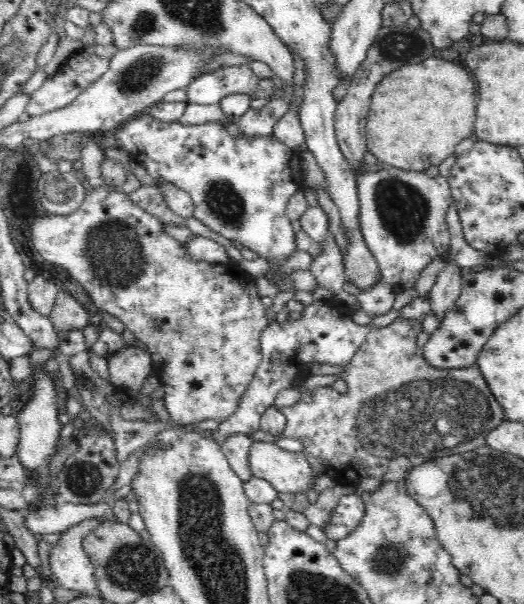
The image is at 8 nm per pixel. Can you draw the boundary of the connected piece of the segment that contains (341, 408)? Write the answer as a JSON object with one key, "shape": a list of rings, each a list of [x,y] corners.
{"shape":[[[396,318],[387,326],[374,327],[347,365],[345,381],[349,387],[349,391],[347,391],[346,394],[340,394],[340,392],[330,385],[302,392],[301,399],[292,406],[279,406],[274,402],[272,407],[278,412],[281,412],[286,419],[282,437],[303,441],[305,448],[303,448],[302,454],[307,457],[307,460],[311,463],[315,474],[318,476],[331,476],[337,483],[347,483],[353,486],[361,482],[361,479],[365,478],[365,476],[375,476],[375,478],[379,478],[382,482],[389,482],[389,480],[402,482],[406,480],[407,472],[416,465],[417,460],[425,462],[426,460],[451,456],[460,452],[461,454],[463,454],[463,452],[467,453],[479,449],[481,446],[486,446],[488,434],[495,430],[505,419],[503,408],[501,408],[499,402],[493,398],[493,394],[491,394],[489,386],[487,386],[487,382],[483,379],[482,373],[480,372],[479,365],[475,363],[465,369],[438,370],[434,368],[433,365],[425,363],[423,351],[417,347],[417,336],[419,336],[420,332],[422,332],[421,321],[407,321],[399,318]]]}

